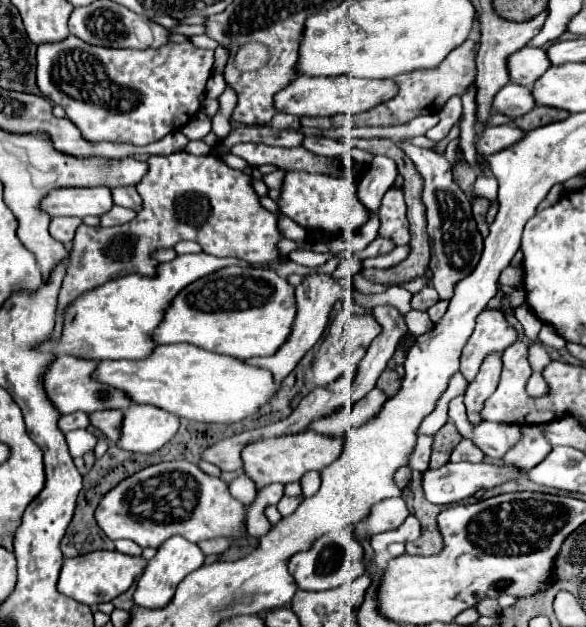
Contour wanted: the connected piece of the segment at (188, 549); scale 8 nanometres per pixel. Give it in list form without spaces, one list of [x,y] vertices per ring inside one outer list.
[[[168,538],[156,552],[156,556],[148,562],[144,574],[138,580],[136,592],[134,592],[134,602],[146,608],[164,608],[166,602],[174,598],[176,586],[194,570],[198,570],[204,564],[204,554],[200,548],[192,542],[186,542],[186,538]]]

